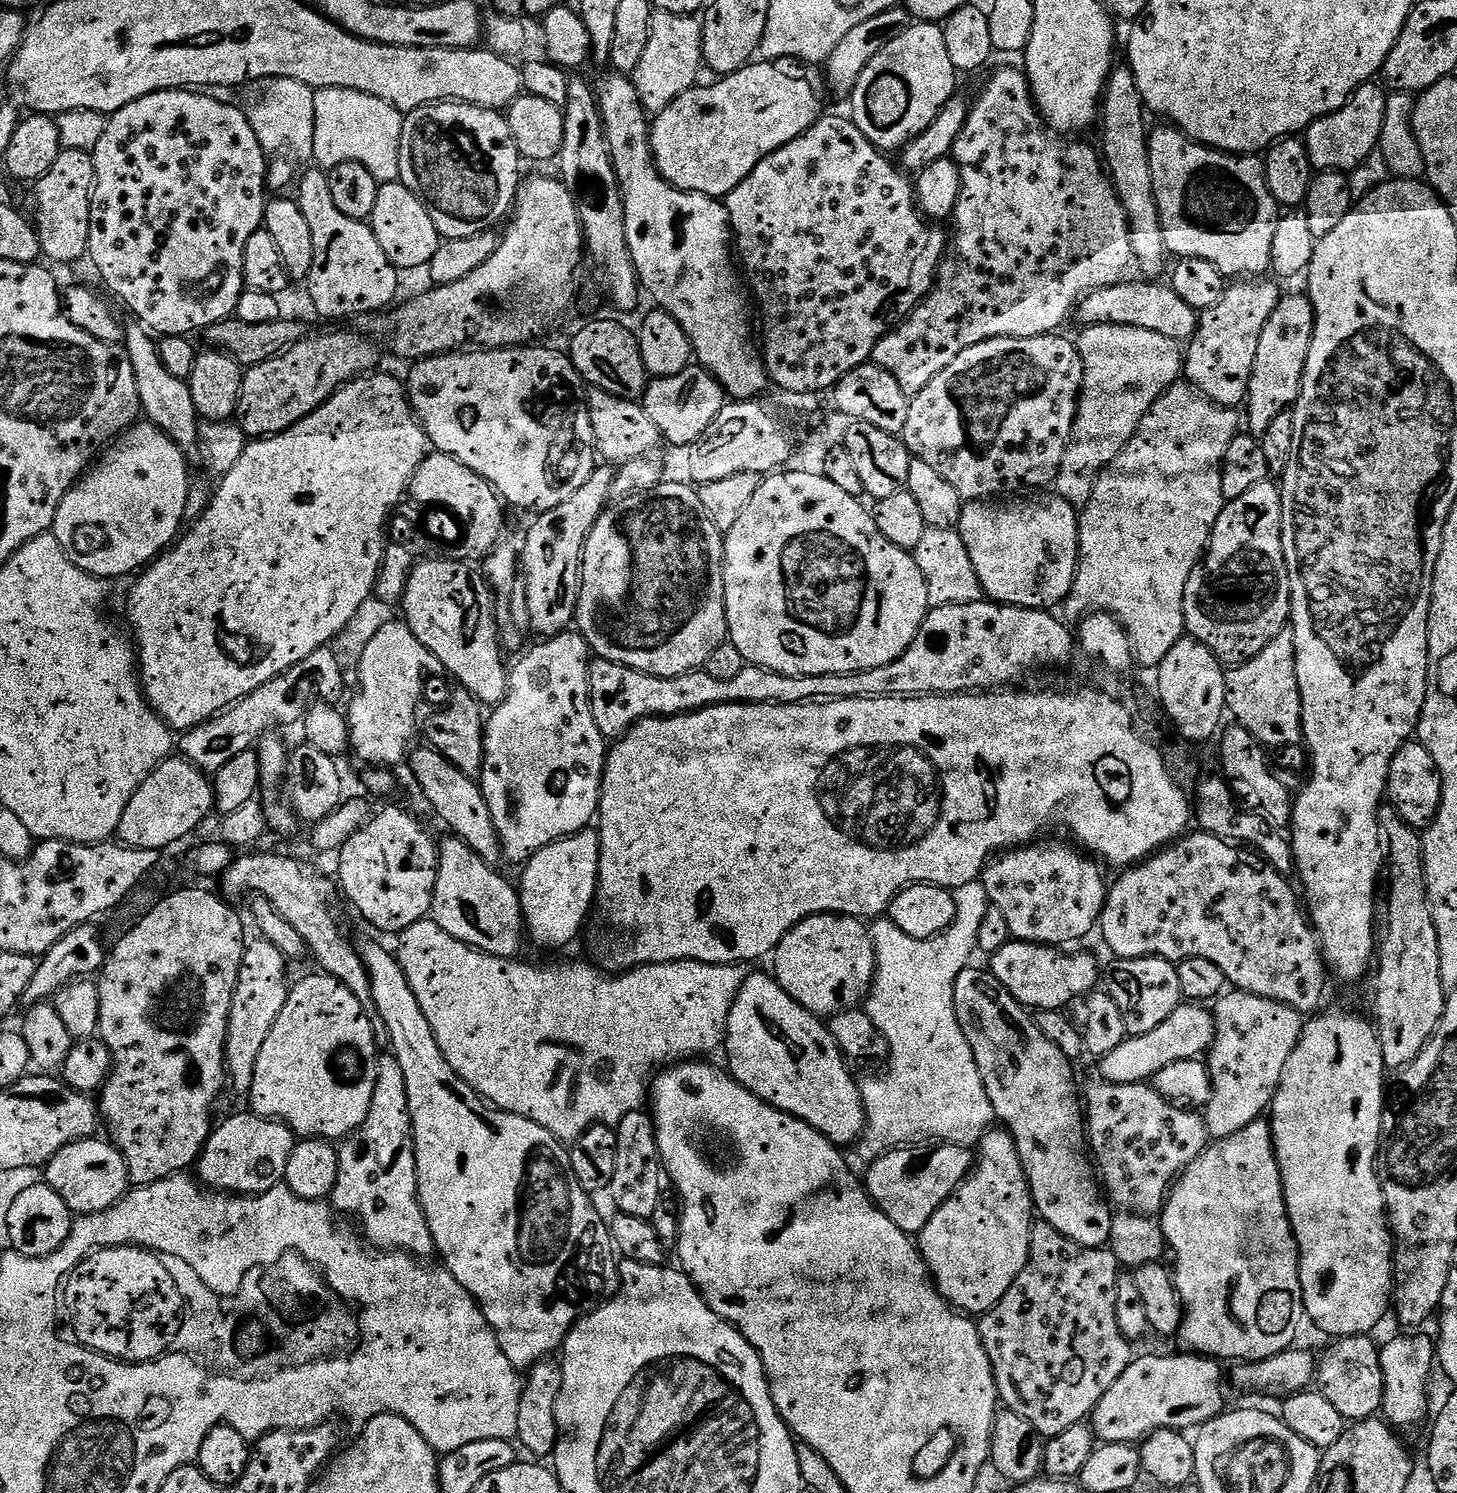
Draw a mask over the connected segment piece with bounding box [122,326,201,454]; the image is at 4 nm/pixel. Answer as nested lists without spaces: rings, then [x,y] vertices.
[[[129,327],[125,331],[122,347],[128,353],[130,366],[134,370],[134,382],[138,386],[138,398],[143,415],[147,423],[162,429],[184,454],[195,453],[201,421],[197,417],[194,398],[188,385],[185,381],[174,378],[174,374],[170,374],[170,370],[162,366],[157,341],[143,327],[135,327]]]

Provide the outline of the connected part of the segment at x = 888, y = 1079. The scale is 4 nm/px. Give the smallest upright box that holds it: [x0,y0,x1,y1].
[860,881,994,1158]

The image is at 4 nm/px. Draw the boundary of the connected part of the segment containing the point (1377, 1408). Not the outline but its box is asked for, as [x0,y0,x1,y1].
[1316,1335,1384,1422]

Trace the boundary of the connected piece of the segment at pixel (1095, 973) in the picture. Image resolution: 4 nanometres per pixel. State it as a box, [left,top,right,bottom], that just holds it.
[990,939,1102,1012]

